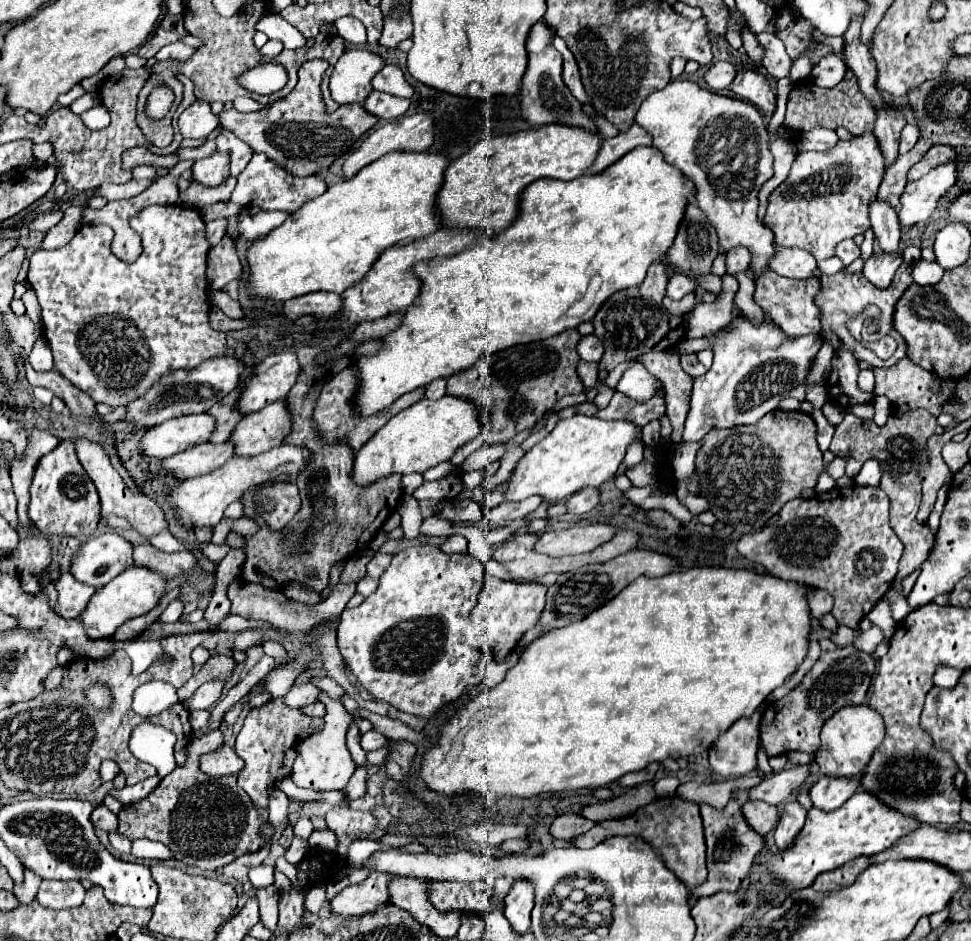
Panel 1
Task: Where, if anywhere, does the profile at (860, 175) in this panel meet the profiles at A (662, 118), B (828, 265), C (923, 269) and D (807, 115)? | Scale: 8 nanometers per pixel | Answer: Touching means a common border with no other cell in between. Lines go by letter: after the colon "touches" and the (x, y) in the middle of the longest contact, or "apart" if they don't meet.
A: touches (771, 230)
B: touches (826, 258)
C: apart
D: touches (863, 135)

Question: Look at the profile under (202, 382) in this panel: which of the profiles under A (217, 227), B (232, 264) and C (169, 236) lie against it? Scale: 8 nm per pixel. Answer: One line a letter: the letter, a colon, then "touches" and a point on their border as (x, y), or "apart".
A: apart
B: apart
C: touches (171, 373)

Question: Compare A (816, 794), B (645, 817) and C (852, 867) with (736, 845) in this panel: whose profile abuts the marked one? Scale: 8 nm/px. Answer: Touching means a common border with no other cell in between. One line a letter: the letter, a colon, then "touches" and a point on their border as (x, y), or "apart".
A: apart
B: touches (705, 849)
C: apart

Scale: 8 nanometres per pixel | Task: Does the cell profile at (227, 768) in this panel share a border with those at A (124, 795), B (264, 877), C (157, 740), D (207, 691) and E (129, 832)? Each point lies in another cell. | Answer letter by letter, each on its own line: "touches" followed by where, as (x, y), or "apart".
A: apart
B: apart
C: apart
D: apart
E: touches (207, 773)

